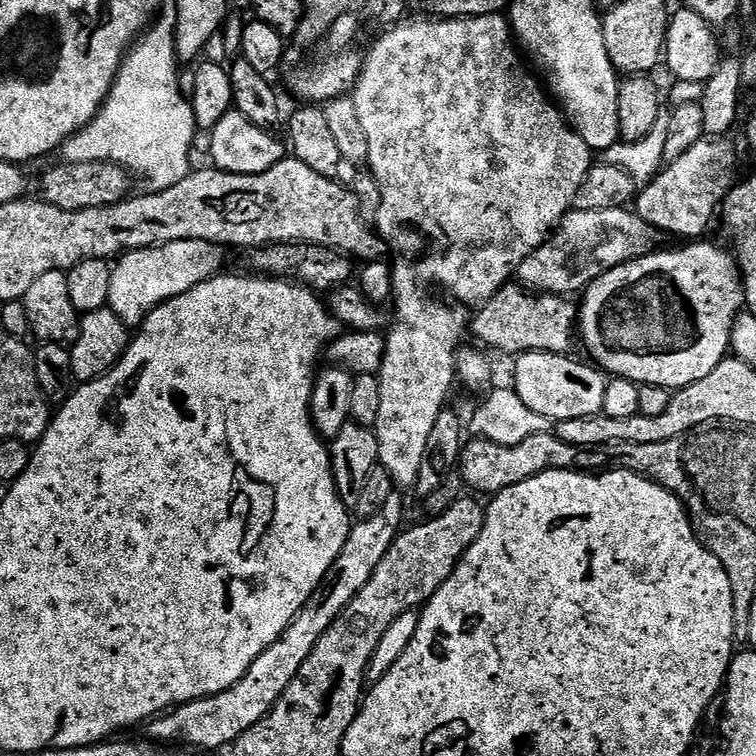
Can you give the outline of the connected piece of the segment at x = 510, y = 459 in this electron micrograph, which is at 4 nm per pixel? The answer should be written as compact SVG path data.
M551 431L534 434L518 445L499 445L498 442L472 438L460 449L458 473L460 472L466 487L473 488L476 492L495 494L510 486L518 486L518 482L526 482L526 478L534 478L543 472L575 469L576 456L578 449L562 442L562 438Z

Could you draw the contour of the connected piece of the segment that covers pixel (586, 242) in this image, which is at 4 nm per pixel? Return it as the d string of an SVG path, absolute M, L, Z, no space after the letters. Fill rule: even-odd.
M627 207L611 208L610 210L570 210L560 219L558 227L549 235L548 239L545 240L543 244L539 244L535 252L531 252L531 254L520 263L518 269L519 283L533 292L550 292L553 296L563 296L565 298L571 297L573 295L571 292L576 292L576 294L583 293L584 289L587 288L589 284L593 284L603 272L614 270L626 262L636 260L639 256L646 256L649 252L653 251L654 244L652 244L652 236L654 237L653 228L651 228L641 216L637 216L635 211L629 210Z

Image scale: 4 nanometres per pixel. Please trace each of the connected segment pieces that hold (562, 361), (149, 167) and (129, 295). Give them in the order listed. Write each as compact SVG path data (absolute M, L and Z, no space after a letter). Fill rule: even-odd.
M522 352L515 357L516 369L512 372L511 387L515 389L519 398L534 413L544 415L551 422L565 420L566 418L590 418L603 413L603 402L606 395L609 377L601 369L591 363L583 362L579 364L576 360L571 360L571 355L559 356L553 352Z
M171 15L162 16L128 49L99 114L81 132L76 132L62 145L63 159L67 163L108 160L112 164L121 164L129 173L137 177L140 175L144 179L148 192L166 190L188 176L188 155L191 154L192 143L198 135L189 97L185 89L184 92L180 89L180 76L176 73L176 25Z
M179 240L169 244L159 244L157 248L139 248L136 252L123 253L112 264L110 278L110 298L108 307L129 329L139 329L152 310L186 290L194 290L198 282L206 282L217 275L224 264L221 245L205 240Z

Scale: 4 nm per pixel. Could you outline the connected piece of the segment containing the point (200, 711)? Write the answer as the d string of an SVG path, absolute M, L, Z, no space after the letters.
M394 494L386 498L386 506L382 506L378 514L368 520L353 523L348 530L346 546L342 546L334 566L330 566L330 570L324 575L323 584L314 590L306 606L302 606L300 613L293 618L290 626L286 626L280 637L265 652L258 654L258 658L254 658L250 670L246 670L246 674L242 674L242 678L238 678L234 686L218 694L179 704L177 708L147 721L147 739L164 746L185 744L188 748L205 748L208 752L216 752L227 744L228 747L235 745L236 740L242 738L246 730L250 730L250 726L258 726L258 722L262 722L262 718L270 714L278 698L282 698L286 686L294 682L298 670L302 670L302 662L306 662L306 658L310 658L310 650L318 646L318 638L322 638L322 634L330 630L330 626L344 613L346 606L350 606L358 590L362 590L362 586L370 582L370 574L374 574L378 562L386 558L386 550L390 550L390 546L400 535L405 523L403 520L404 500L400 494Z

